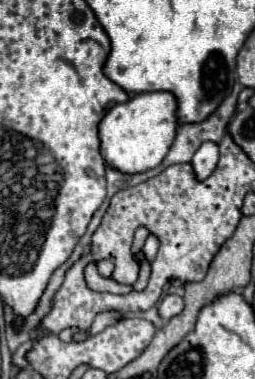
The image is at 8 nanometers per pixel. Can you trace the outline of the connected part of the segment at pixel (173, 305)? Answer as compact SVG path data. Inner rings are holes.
M168 294L160 304L158 304L158 310L160 310L160 316L164 320L170 320L172 316L180 314L184 310L184 300L176 294Z

